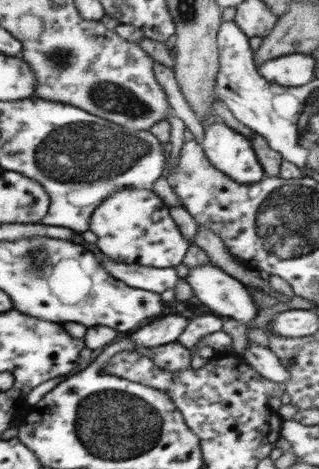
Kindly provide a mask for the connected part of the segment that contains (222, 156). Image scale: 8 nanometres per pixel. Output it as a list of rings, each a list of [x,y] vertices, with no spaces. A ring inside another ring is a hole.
[[[225,123],[206,125],[202,147],[209,162],[239,184],[259,182],[265,174],[250,139]]]

